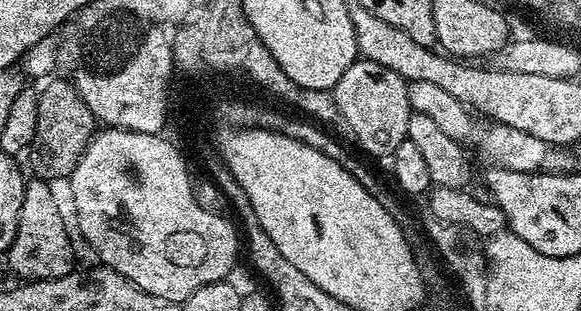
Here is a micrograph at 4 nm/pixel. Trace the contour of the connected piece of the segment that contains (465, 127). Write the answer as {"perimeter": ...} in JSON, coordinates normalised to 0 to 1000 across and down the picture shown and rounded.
{"perimeter":[[[726,257],[704,260],[706,286],[702,289],[702,315],[706,318],[707,350],[723,367],[737,367],[737,379],[745,386],[757,402],[757,418],[764,418],[764,431],[771,431],[778,444],[785,444],[785,457],[792,457],[804,479],[824,489],[830,502],[838,502],[845,518],[845,531],[861,540],[881,540],[890,553],[923,553],[941,537],[940,527],[947,514],[947,489],[950,489],[948,466],[938,463],[929,444],[912,437],[905,424],[888,418],[881,405],[873,399],[861,399],[852,392],[849,383],[830,386],[836,379],[824,379],[809,347],[800,334],[788,325],[787,315],[780,312],[768,289],[761,289],[757,277],[745,264],[733,264]]]}

